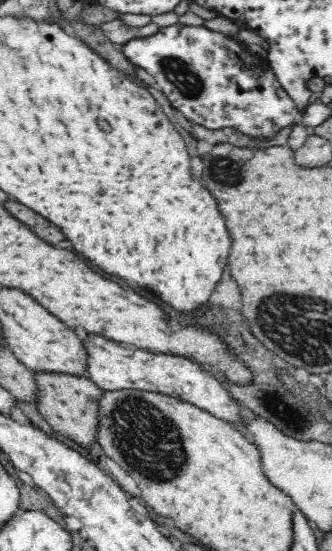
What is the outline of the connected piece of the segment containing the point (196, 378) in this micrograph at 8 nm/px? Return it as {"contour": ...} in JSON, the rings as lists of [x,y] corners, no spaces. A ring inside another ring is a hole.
{"contour":[[[89,334],[82,344],[88,357],[86,361],[88,378],[102,391],[137,389],[149,393],[163,393],[168,397],[187,401],[197,409],[203,409],[225,422],[241,422],[244,425],[244,418],[238,406],[232,400],[231,394],[222,387],[222,378],[202,365],[195,364],[189,358],[121,347],[119,342],[97,334]]]}

